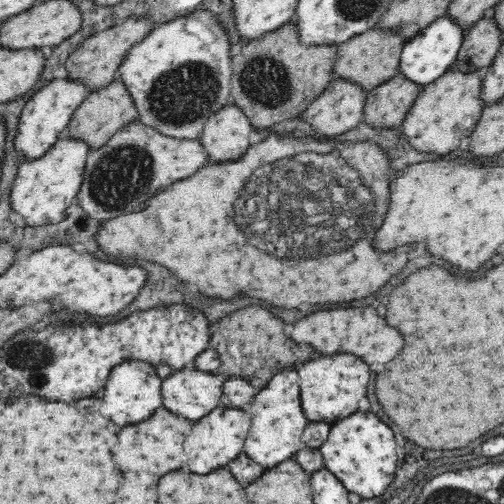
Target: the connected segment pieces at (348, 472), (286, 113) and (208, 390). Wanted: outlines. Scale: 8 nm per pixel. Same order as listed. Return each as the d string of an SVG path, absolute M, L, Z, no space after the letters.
M354 412L332 424L328 440L320 446L325 467L348 489L362 498L380 496L394 480L398 456L392 430L374 412Z
M295 20L286 22L286 24L283 24L280 28L278 28L278 30L274 30L266 35L260 36L260 39L256 38L243 40L242 44L235 48L235 51L231 57L232 70L234 70L234 74L232 74L232 102L238 105L238 107L245 112L245 115L249 117L254 128L271 127L273 124L282 122L284 120L294 117L301 117L301 113L303 113L311 103L314 103L314 99L316 99L317 96L325 90L325 88L329 85L330 80L335 76L334 61L337 57L337 52L338 44L304 45L300 43L299 30L297 29L297 23Z
M178 368L162 379L163 405L192 422L200 420L220 404L224 378L198 368Z

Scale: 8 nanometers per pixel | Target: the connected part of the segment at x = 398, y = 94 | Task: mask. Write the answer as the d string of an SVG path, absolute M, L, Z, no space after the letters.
M398 72L386 82L367 91L363 121L380 128L400 127L416 102L421 87Z

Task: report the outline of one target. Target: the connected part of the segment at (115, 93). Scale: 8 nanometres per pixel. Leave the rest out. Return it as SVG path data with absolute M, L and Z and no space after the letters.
M117 77L110 84L106 84L104 88L91 91L84 99L84 102L80 104L80 107L75 110L65 130L65 134L70 138L83 140L87 146L97 149L106 144L110 137L114 136L126 124L138 119L138 109L136 109L134 104L134 99L127 86Z

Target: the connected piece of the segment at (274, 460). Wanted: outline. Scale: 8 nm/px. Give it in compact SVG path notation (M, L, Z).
M284 368L274 378L259 389L254 398L242 409L251 416L251 427L244 444L244 452L264 468L274 468L276 464L294 458L294 454L306 447L302 434L306 428L306 416L301 406L300 384L294 368Z

